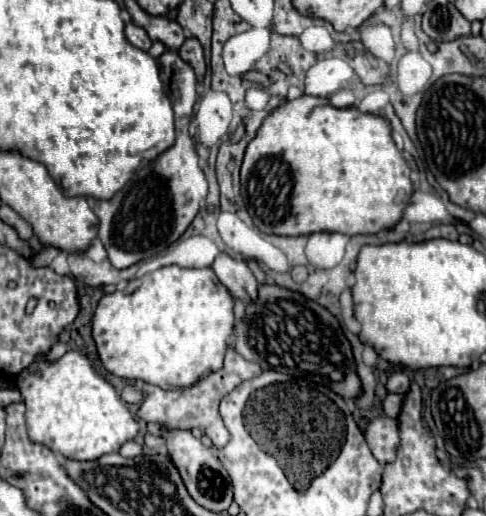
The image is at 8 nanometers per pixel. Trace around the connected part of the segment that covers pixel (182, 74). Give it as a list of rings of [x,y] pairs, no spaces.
[[[167,50],[157,64],[175,110],[175,144],[147,168],[141,168],[111,200],[97,200],[93,208],[99,218],[99,240],[109,254],[109,262],[119,270],[169,248],[189,228],[199,212],[201,200],[207,196],[207,180],[197,164],[195,144],[189,138],[189,122],[197,100],[193,68],[171,50]]]

